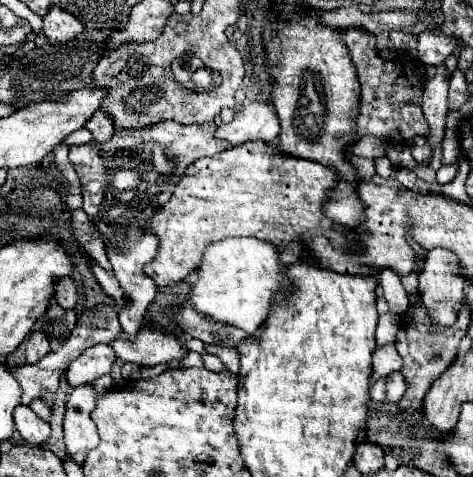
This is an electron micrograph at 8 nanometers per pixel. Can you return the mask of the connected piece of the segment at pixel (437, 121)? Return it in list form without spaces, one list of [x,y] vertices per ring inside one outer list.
[[[439,65],[435,77],[427,81],[423,89],[423,115],[425,121],[429,123],[427,143],[431,151],[443,141],[445,115],[447,115],[447,89],[449,89],[449,81],[445,77],[445,67]]]

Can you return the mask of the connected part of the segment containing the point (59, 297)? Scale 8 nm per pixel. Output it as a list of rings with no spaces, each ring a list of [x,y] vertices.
[[[57,277],[55,279],[55,301],[63,309],[73,309],[77,305],[77,287],[71,277]]]

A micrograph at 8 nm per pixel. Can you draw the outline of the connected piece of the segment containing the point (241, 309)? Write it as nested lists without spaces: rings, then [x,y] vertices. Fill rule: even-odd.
[[[255,237],[217,241],[205,249],[201,267],[197,269],[197,281],[189,289],[189,301],[207,319],[233,325],[253,335],[265,323],[275,295],[289,289],[289,279],[283,271],[285,265],[279,261],[277,247],[267,241]]]

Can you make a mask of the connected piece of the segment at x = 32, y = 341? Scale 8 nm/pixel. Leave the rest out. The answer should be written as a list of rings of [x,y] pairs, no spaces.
[[[35,331],[31,337],[29,337],[29,341],[25,343],[25,359],[27,359],[27,363],[37,363],[43,355],[47,355],[51,351],[51,347],[49,347],[49,341],[47,341],[47,337],[43,335],[43,333],[39,333],[39,331]]]

